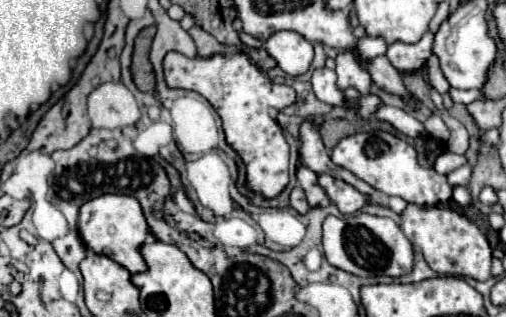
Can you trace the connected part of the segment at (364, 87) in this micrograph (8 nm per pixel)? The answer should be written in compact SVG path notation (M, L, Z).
M341 51L337 57L335 57L335 73L337 73L337 87L343 91L347 87L355 87L359 89L361 93L369 91L371 87L371 77L369 77L369 71L365 71L357 61L355 57L349 53L349 51Z

